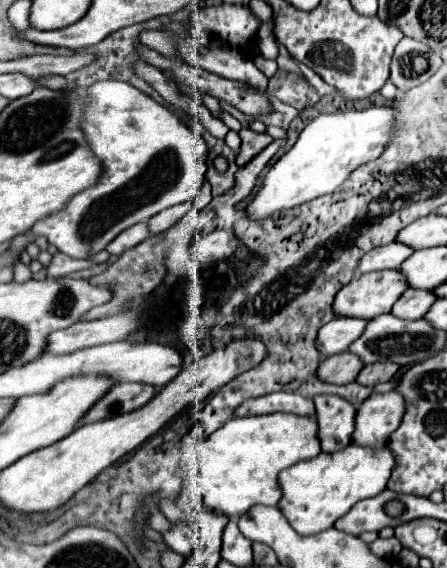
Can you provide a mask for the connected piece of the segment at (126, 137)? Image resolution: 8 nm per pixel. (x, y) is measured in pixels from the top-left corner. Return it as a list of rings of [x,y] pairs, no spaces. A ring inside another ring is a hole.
[[[104,80],[88,88],[88,104],[82,130],[88,138],[88,146],[102,160],[104,166],[98,184],[76,194],[62,212],[40,220],[32,228],[36,236],[46,236],[48,244],[56,246],[66,256],[88,258],[104,250],[106,244],[112,242],[122,230],[138,222],[148,222],[154,214],[174,204],[194,200],[194,196],[200,192],[204,184],[208,158],[208,146],[204,138],[192,126],[180,120],[172,110],[164,108],[162,104],[156,104],[148,94],[140,92],[128,82]]]

